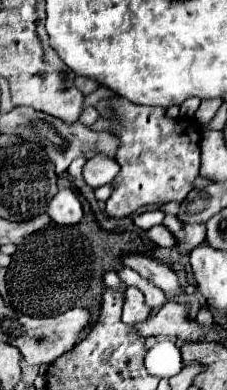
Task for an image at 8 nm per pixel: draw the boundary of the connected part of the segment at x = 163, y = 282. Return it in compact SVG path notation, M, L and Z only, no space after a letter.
M130 255L130 257L126 257L126 267L134 269L138 275L142 275L154 287L162 289L164 295L168 295L170 301L176 301L176 303L184 305L184 309L190 313L190 305L180 301L180 295L184 291L182 291L182 285L178 281L176 273L170 267L162 265L160 261L152 259L152 257L146 257L146 255Z

